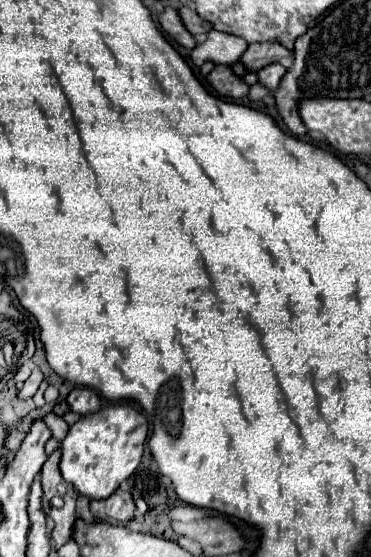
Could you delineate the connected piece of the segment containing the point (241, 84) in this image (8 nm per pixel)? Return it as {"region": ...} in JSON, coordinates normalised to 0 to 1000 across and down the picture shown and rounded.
{"region":[[[588,115],[566,133],[561,133],[561,144],[566,151],[577,154],[577,162],[593,169],[593,172],[609,172],[609,176],[625,176],[625,180],[647,180],[668,169],[674,154],[625,129],[620,118],[609,115]]]}

